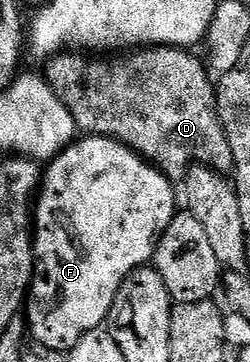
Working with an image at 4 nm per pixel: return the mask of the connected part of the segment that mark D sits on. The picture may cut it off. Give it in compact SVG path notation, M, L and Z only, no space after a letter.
M151 46L137 48L120 56L105 57L86 56L81 52L62 52L52 55L47 65L49 67L43 70L43 77L55 96L63 100L82 135L113 138L116 142L121 142L171 180L184 178L194 164L207 166L218 172L233 170L231 144L227 144L223 124L217 115L214 79L204 61L198 55L196 58L188 49Z

